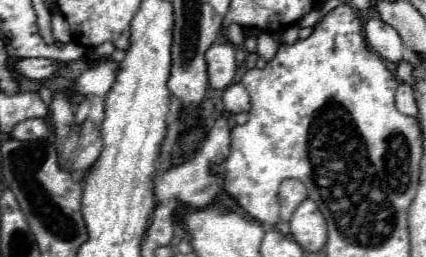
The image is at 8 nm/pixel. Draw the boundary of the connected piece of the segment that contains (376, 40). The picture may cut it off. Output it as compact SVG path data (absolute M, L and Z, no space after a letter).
M370 17L364 25L364 37L366 37L368 47L374 53L378 53L382 59L390 63L398 63L402 59L404 43L400 35L390 25L386 25L382 19Z

